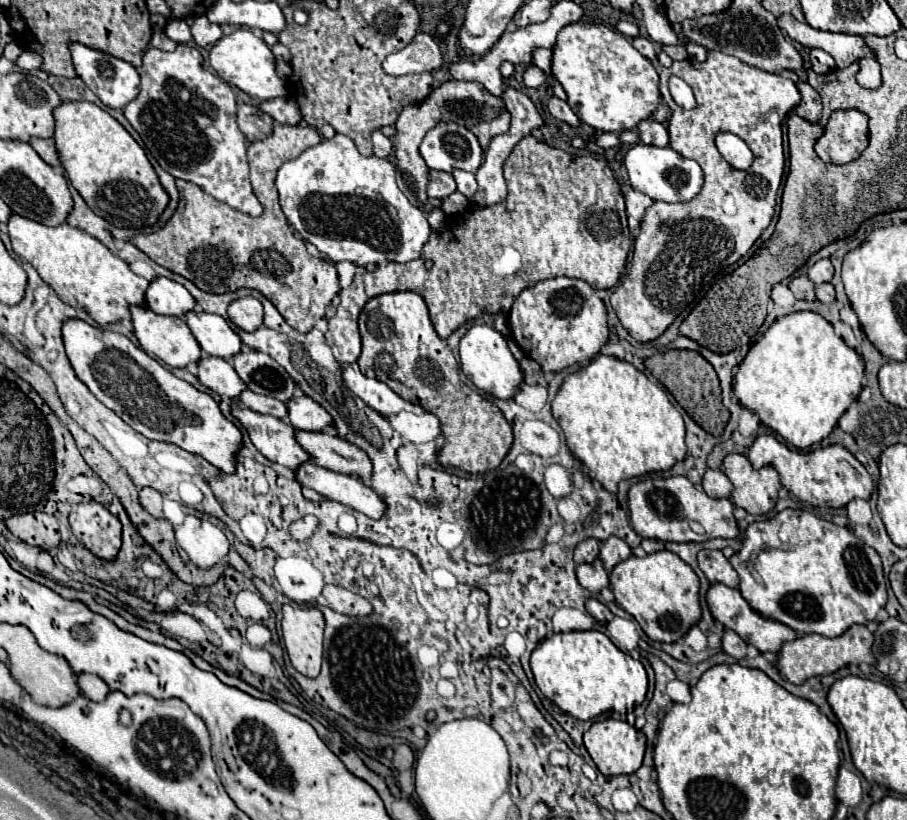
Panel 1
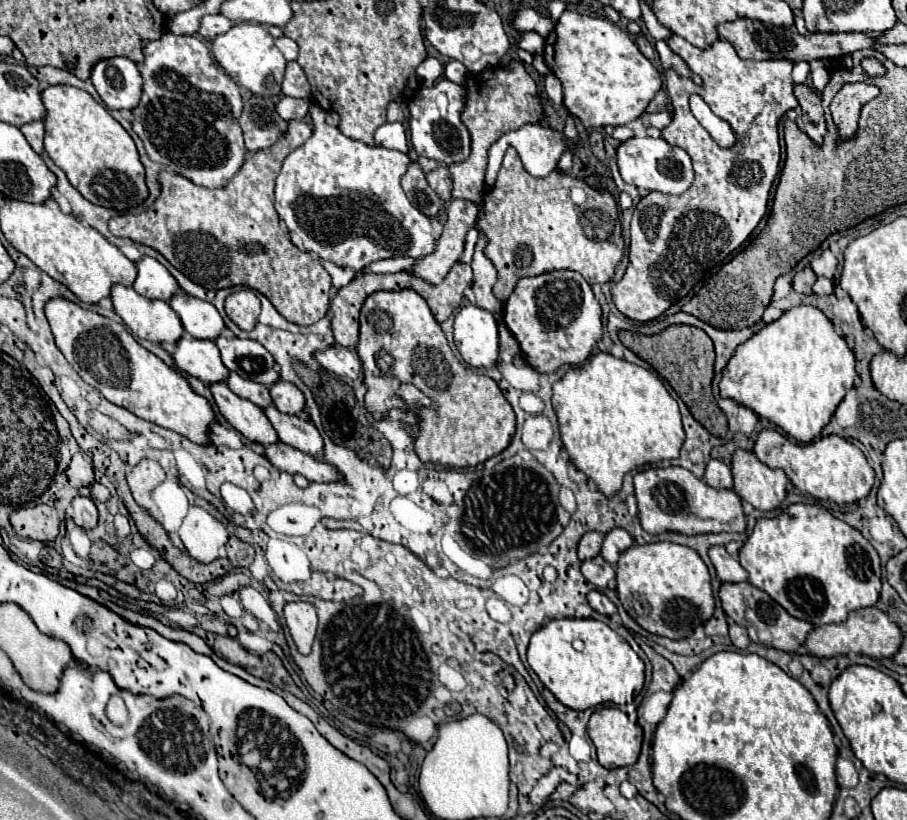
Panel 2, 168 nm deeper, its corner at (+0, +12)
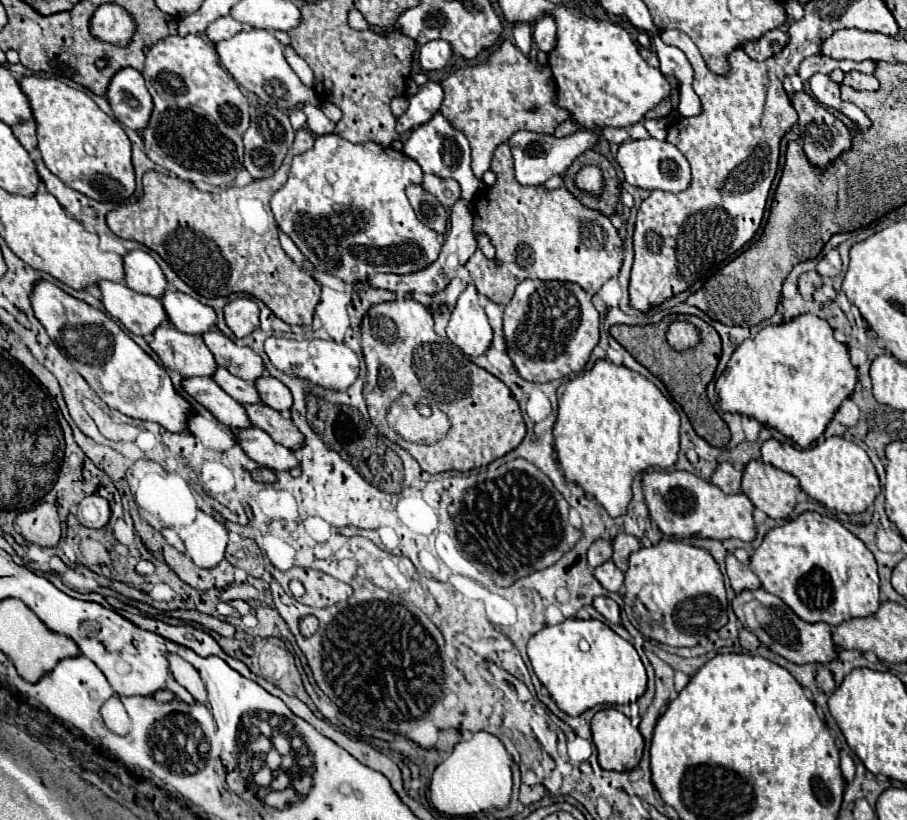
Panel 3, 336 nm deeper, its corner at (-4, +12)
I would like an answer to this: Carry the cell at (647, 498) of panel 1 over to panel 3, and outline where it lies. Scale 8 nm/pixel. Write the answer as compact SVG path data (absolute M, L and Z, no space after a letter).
M652 471L642 477L642 491L650 509L650 519L666 535L678 537L710 537L710 539L742 539L752 541L756 537L752 509L754 505L744 493L726 495L712 483L696 477L688 471Z

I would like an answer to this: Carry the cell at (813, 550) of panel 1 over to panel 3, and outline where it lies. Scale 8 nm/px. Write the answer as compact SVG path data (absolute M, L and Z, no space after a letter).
M804 511L796 519L770 529L764 535L762 545L754 549L748 565L758 575L762 589L778 595L800 619L808 623L824 621L828 625L840 625L842 621L874 615L880 607L880 577L876 571L878 563L872 551L838 519L824 517L816 511Z

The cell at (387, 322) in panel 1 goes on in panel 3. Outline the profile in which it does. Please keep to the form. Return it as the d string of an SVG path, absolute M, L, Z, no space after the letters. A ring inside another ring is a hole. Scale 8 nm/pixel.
M400 299L372 305L368 311L368 327L362 327L362 353L366 361L364 399L372 423L382 435L406 449L424 471L470 471L484 467L498 457L504 457L520 445L526 435L526 425L512 391L492 373L474 365L458 347L444 347L434 333L434 319L430 311L414 301ZM402 393L418 395L434 401L448 417L448 435L434 443L410 443L390 429L386 423L386 409Z

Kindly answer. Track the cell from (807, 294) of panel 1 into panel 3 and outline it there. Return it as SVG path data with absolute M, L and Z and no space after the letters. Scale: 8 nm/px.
M816 271L802 273L800 279L798 279L798 289L800 289L800 293L802 293L804 299L812 299L814 289L818 289L820 285L822 285L822 277Z

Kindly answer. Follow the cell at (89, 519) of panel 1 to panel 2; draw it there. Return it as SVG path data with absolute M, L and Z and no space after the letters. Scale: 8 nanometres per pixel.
M78 497L72 501L72 507L74 507L74 523L78 527L84 527L84 529L92 529L96 527L98 523L98 509L94 505L94 501L90 497Z

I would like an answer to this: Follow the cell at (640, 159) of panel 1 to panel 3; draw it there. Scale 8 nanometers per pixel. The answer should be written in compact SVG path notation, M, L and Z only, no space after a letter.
M654 137L640 139L640 141L626 141L620 145L616 159L624 171L626 181L640 189L648 189L648 191L662 189L670 193L680 193L692 181L688 159L678 151L678 147L674 147L668 141L658 141Z

